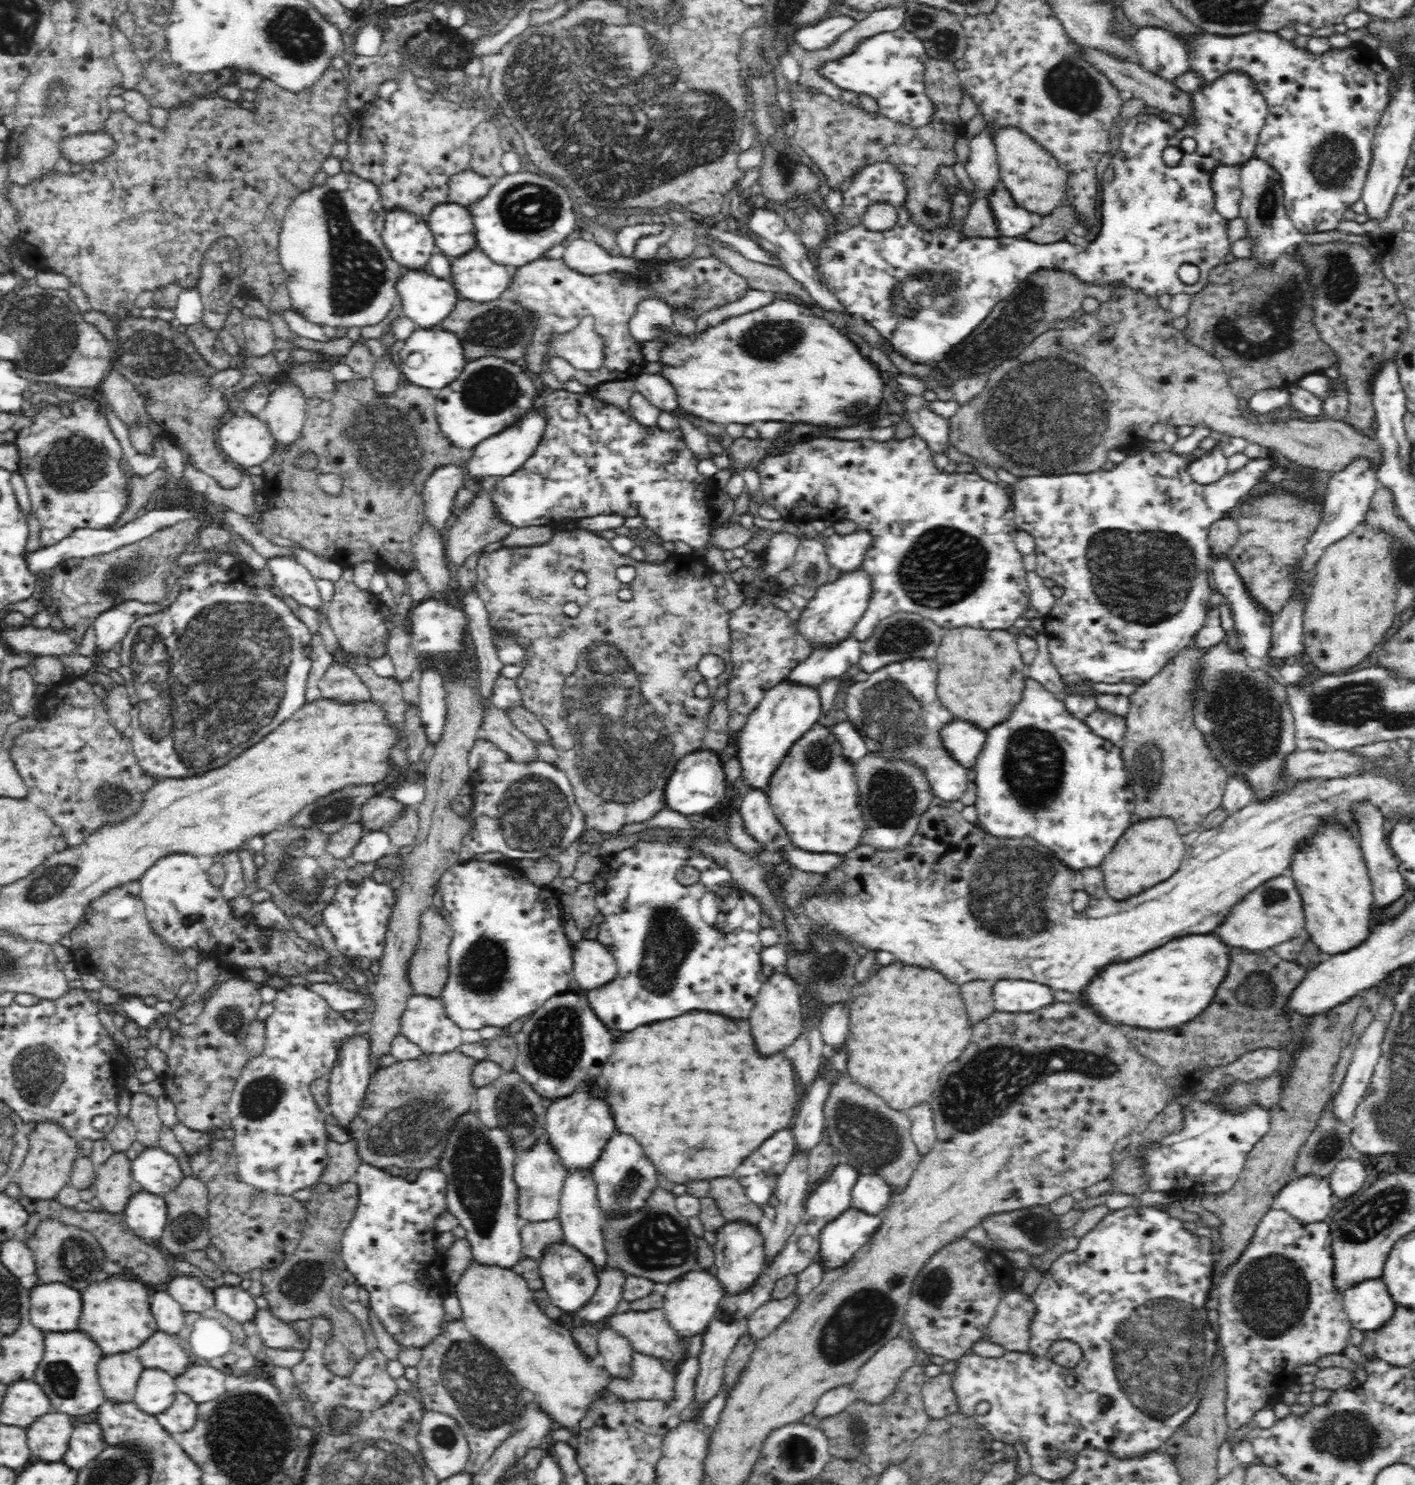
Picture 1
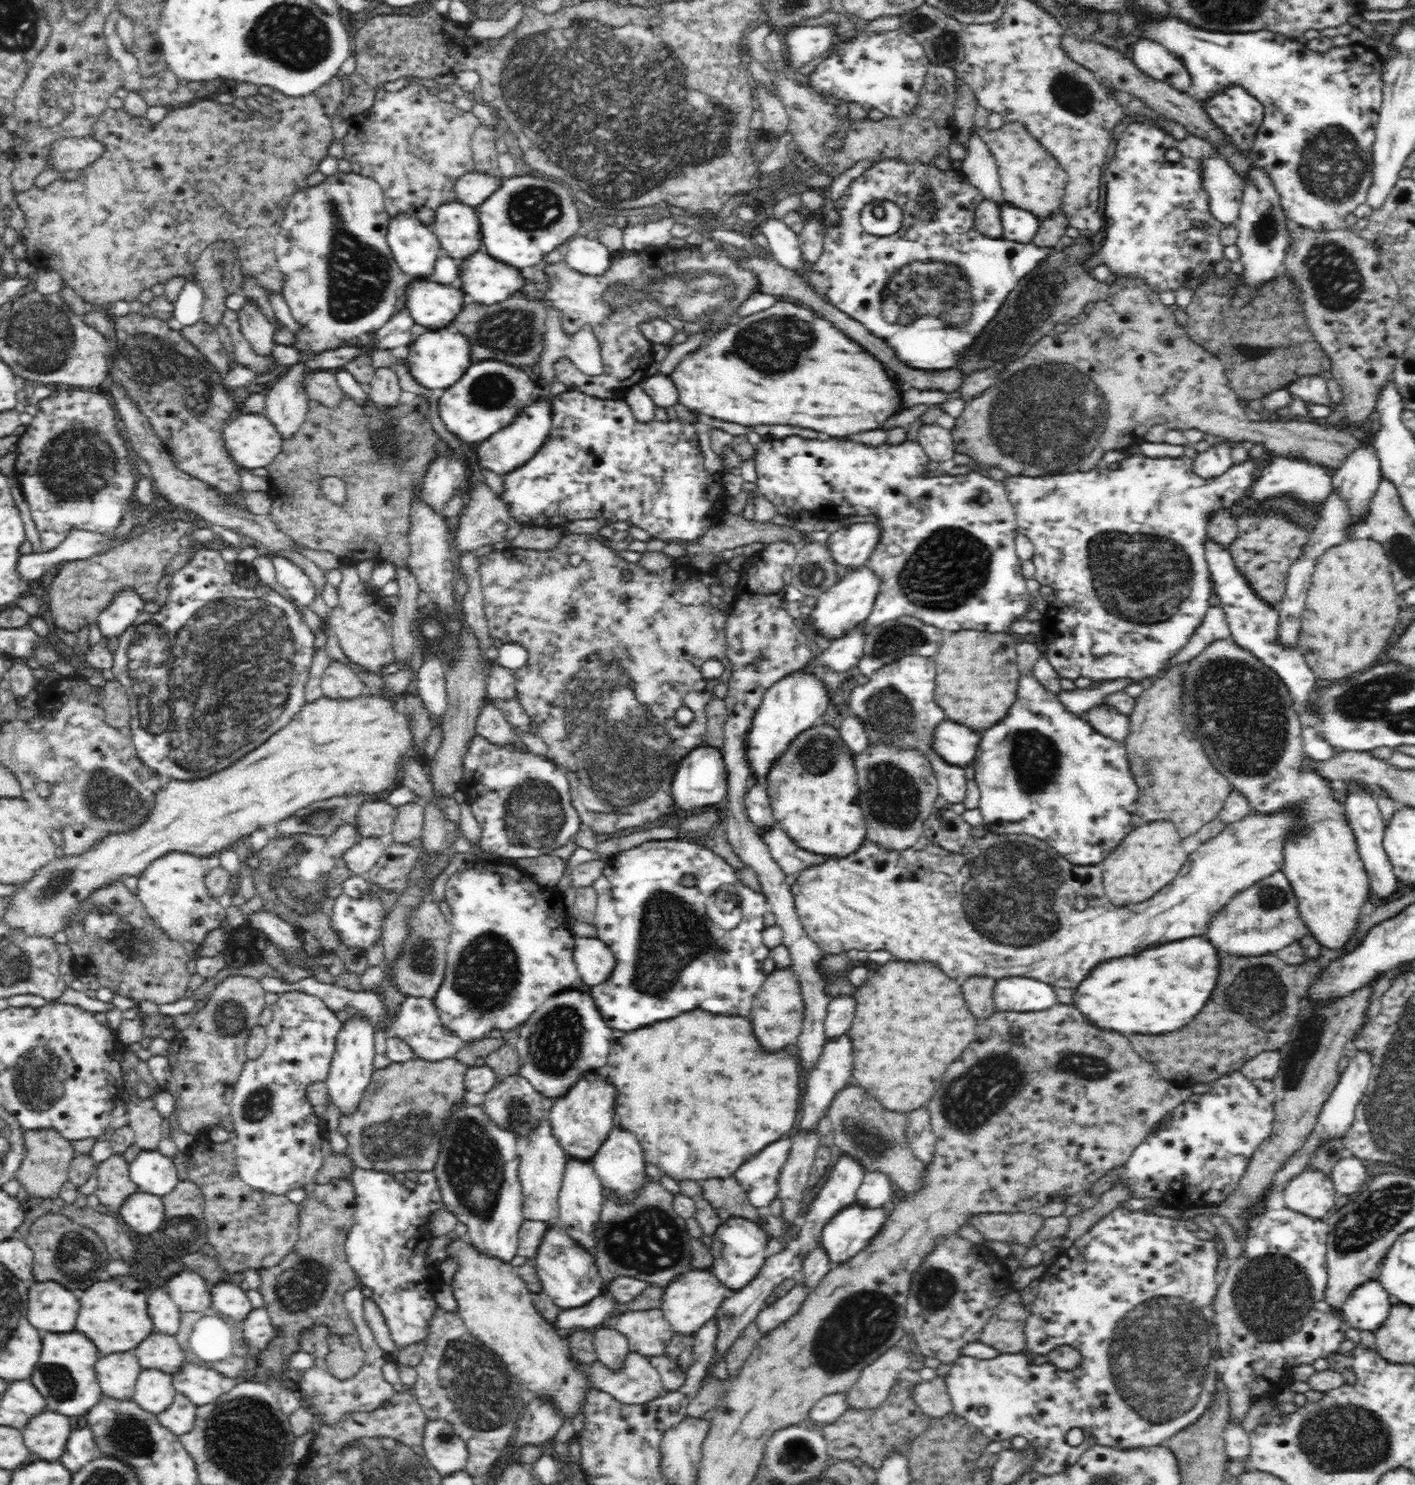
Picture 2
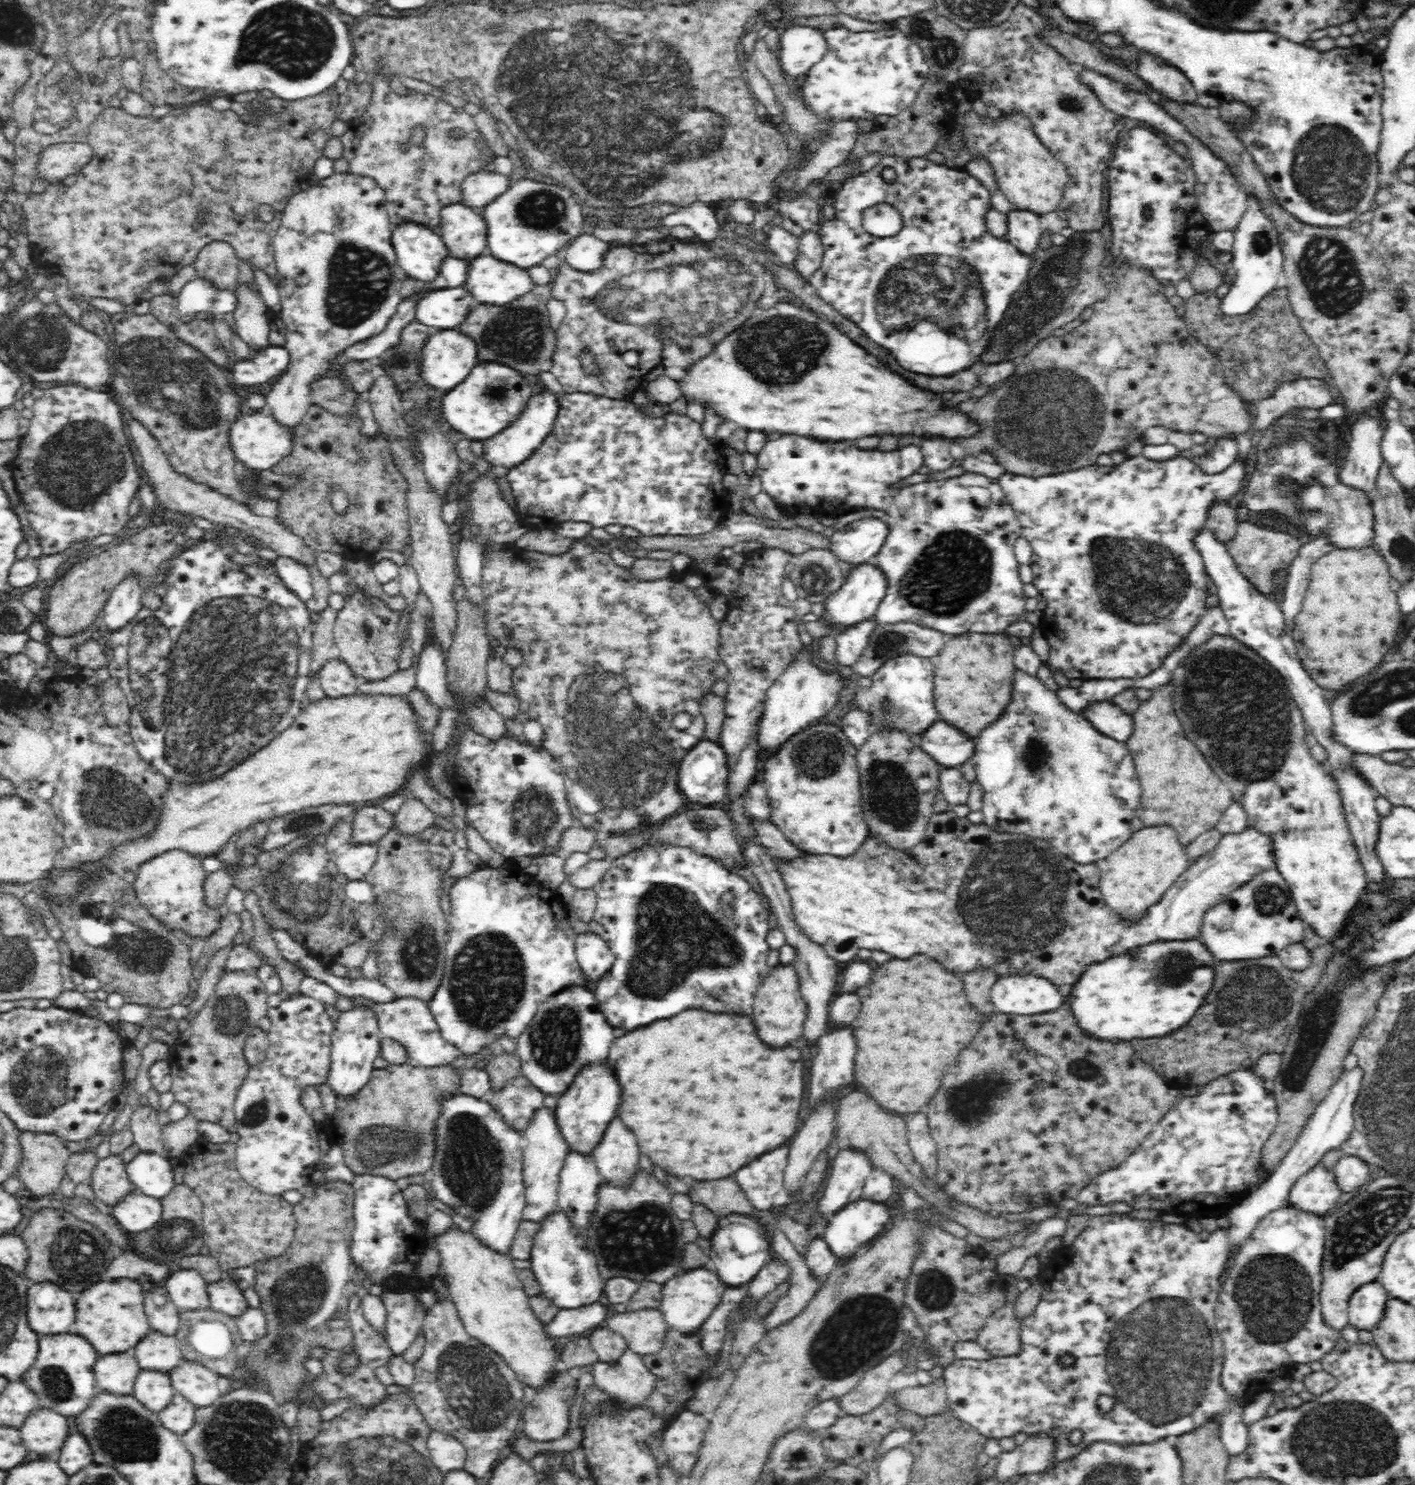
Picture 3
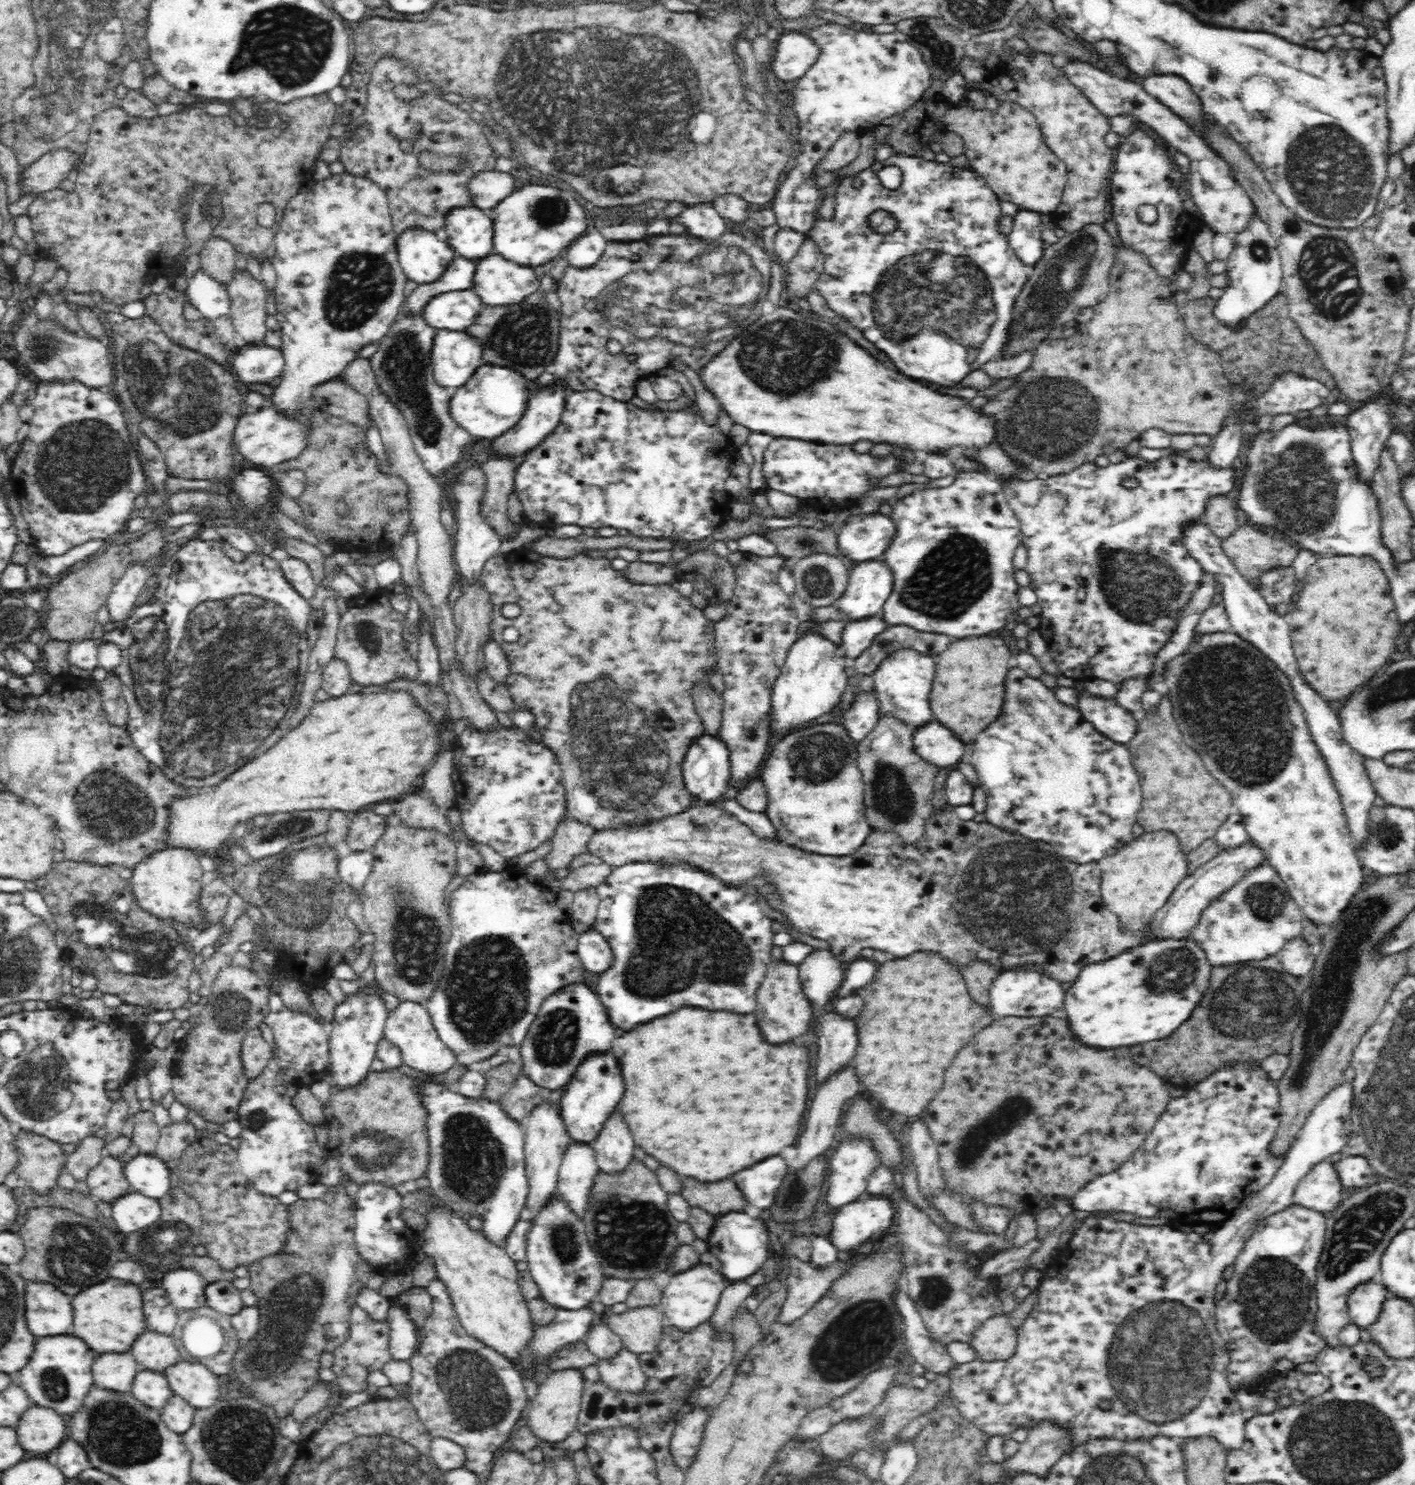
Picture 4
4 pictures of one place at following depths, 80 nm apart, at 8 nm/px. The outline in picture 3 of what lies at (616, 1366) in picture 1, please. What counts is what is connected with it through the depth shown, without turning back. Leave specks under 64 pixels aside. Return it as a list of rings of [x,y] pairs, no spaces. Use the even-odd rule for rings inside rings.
[[[597,1328],[589,1333],[592,1347],[598,1354],[599,1362],[616,1366],[628,1350],[626,1339],[607,1328]]]

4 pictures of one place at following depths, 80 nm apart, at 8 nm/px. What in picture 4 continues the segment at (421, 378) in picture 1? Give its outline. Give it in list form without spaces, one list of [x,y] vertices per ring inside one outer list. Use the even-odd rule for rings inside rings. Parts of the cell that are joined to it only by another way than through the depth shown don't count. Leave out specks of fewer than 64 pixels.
[[[437,330],[429,351],[431,365],[429,376],[437,386],[456,390],[466,384],[480,364],[485,363],[481,360],[481,353],[482,348],[474,336],[464,331]]]

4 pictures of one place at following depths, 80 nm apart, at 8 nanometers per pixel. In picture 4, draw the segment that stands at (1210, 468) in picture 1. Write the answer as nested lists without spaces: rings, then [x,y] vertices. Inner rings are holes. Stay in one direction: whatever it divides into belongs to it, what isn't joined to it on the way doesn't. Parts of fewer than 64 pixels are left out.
[[[1236,423],[1226,425],[1221,433],[1212,440],[1210,453],[1204,464],[1214,469],[1230,468],[1242,448],[1242,434]]]

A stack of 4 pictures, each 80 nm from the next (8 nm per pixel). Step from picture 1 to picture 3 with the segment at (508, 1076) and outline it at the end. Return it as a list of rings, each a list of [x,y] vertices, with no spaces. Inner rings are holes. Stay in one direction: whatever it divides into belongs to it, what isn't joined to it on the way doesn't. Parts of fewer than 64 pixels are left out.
[[[522,1074],[504,1083],[502,1087],[490,1092],[486,1102],[498,1120],[509,1129],[522,1133],[529,1128],[537,1110],[544,1108],[546,1095],[532,1086]]]

